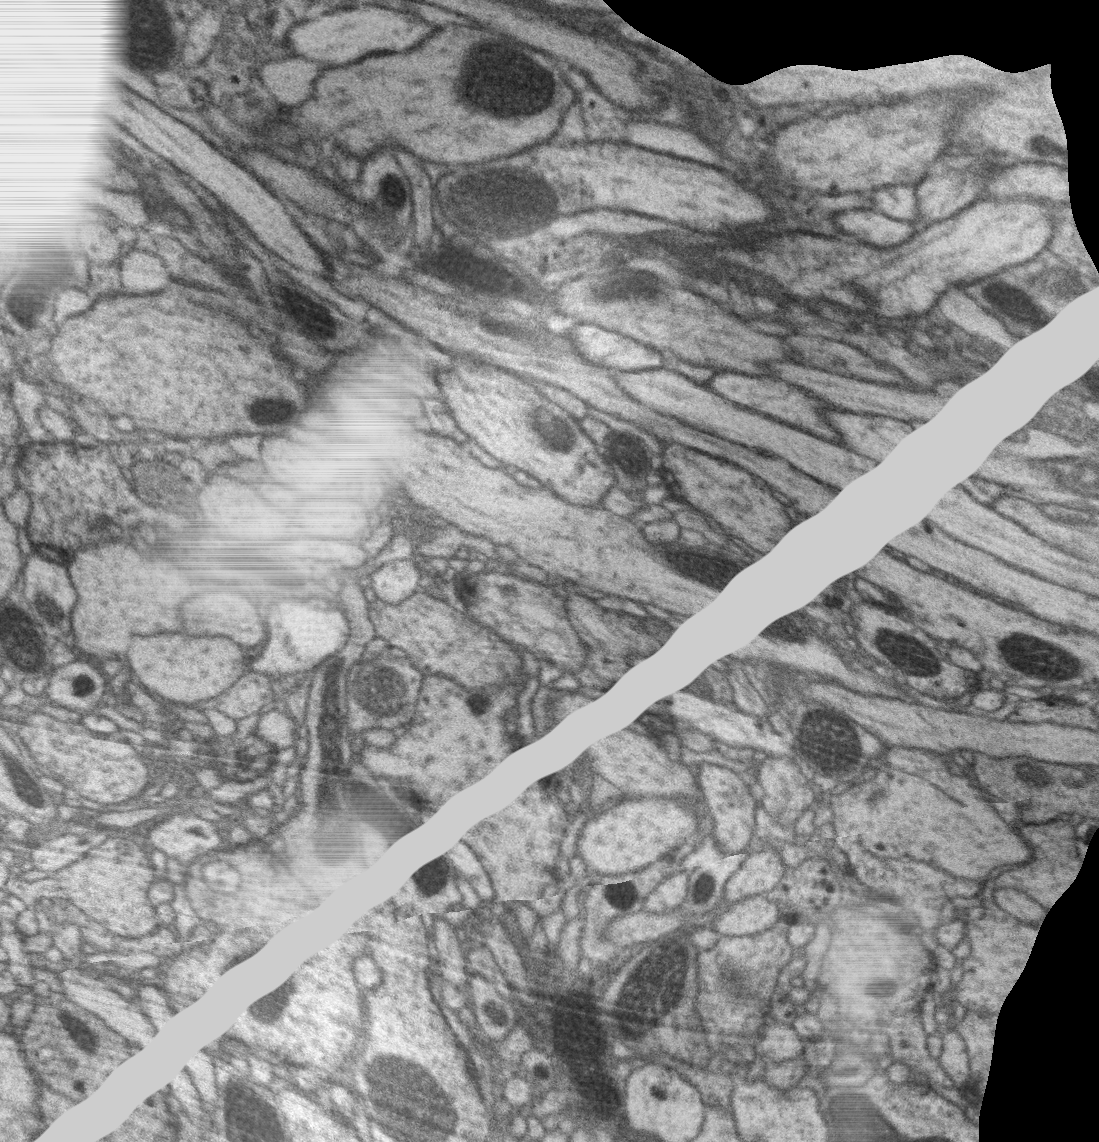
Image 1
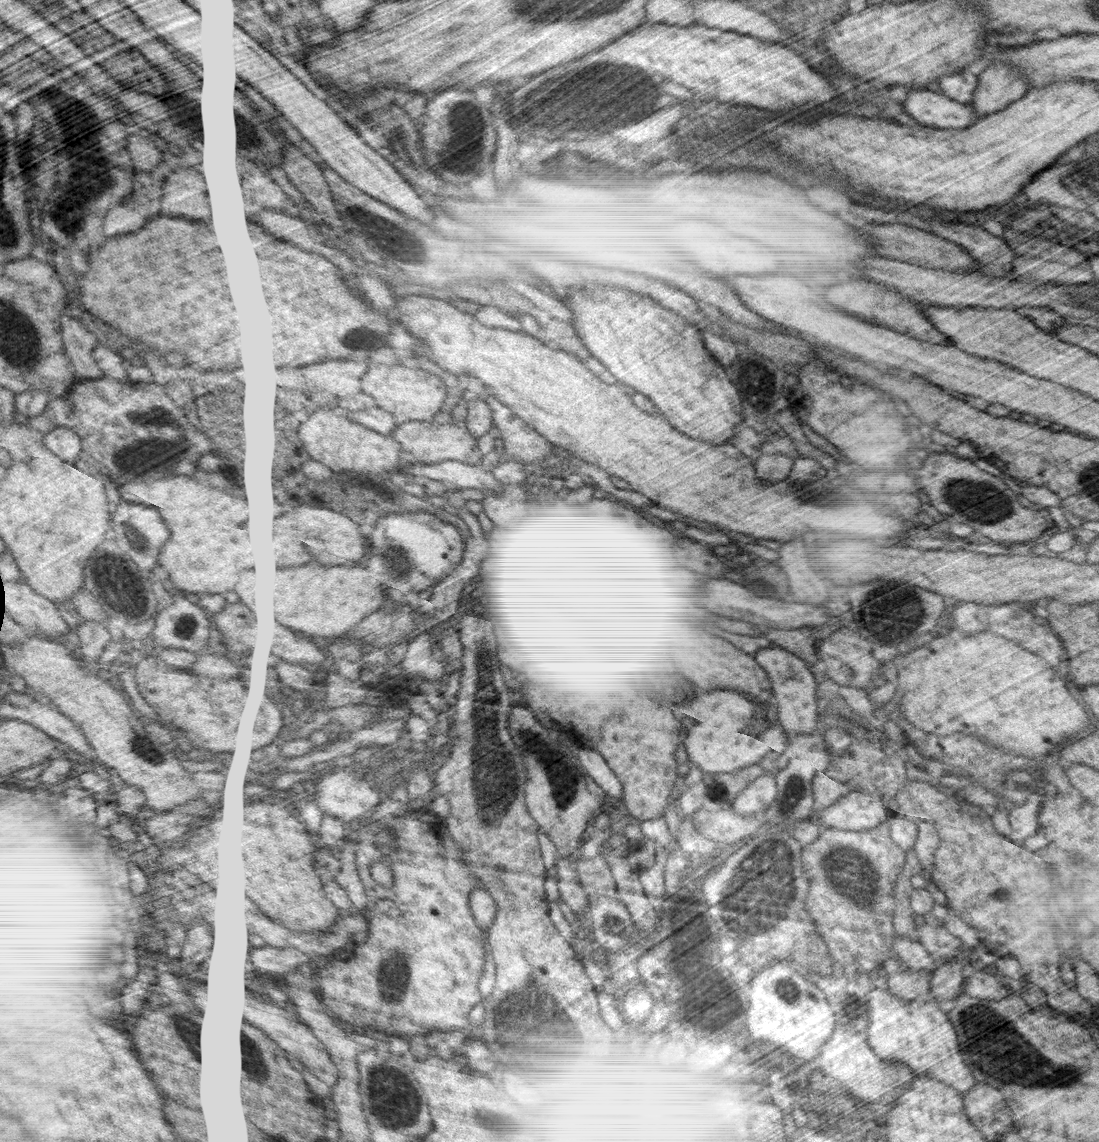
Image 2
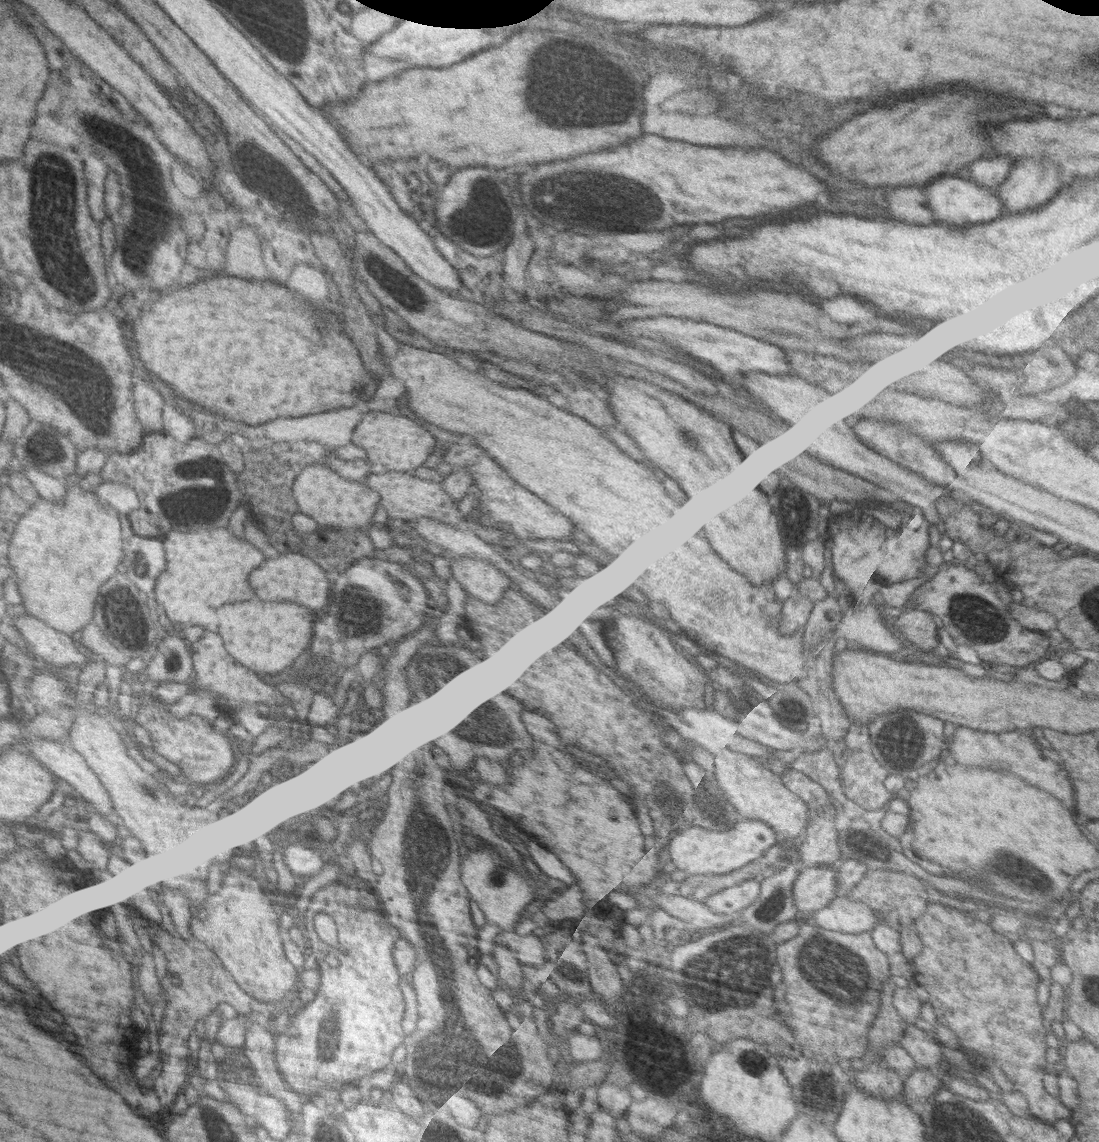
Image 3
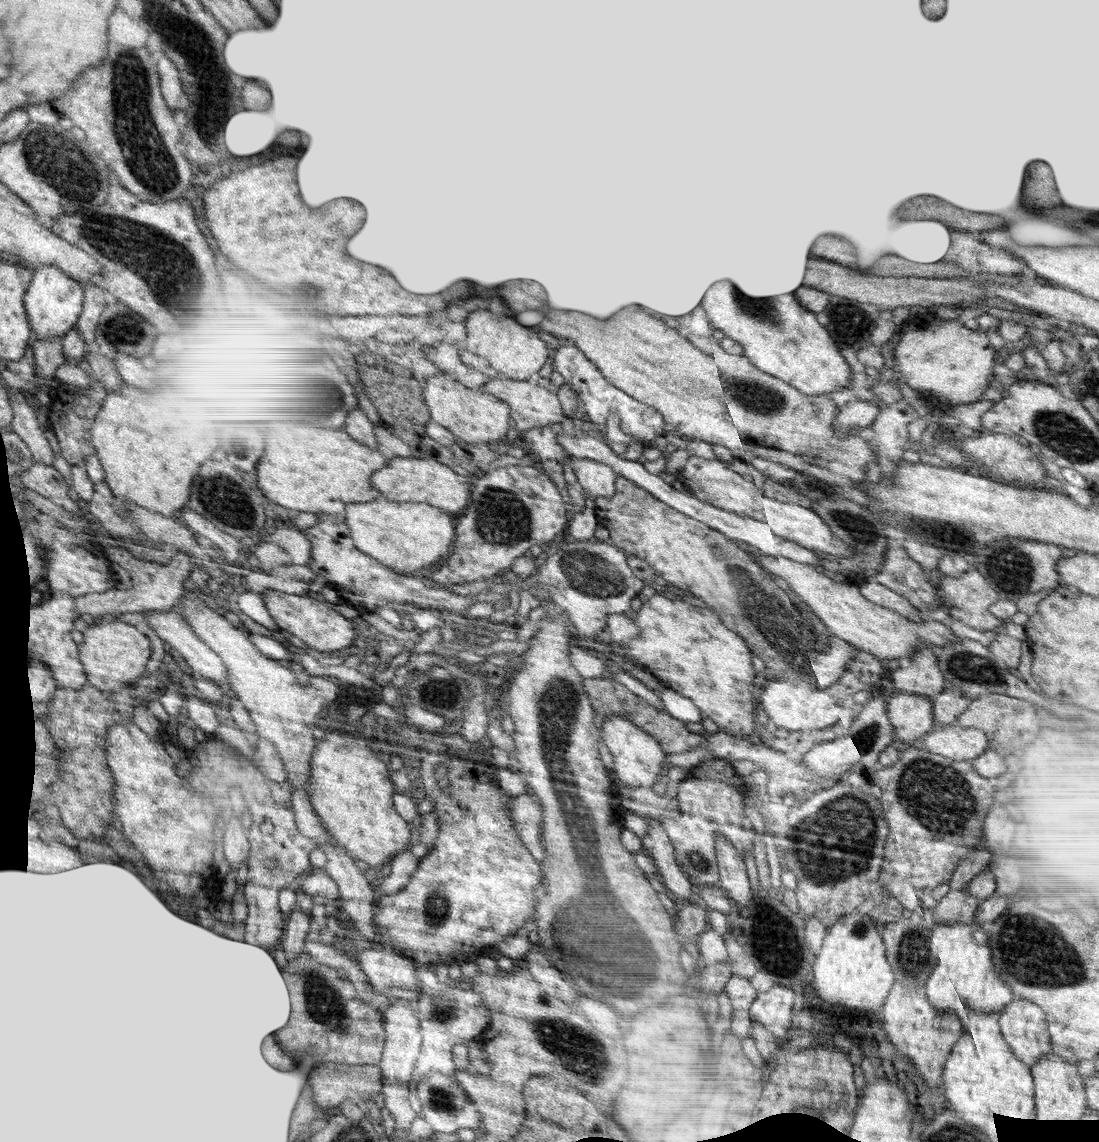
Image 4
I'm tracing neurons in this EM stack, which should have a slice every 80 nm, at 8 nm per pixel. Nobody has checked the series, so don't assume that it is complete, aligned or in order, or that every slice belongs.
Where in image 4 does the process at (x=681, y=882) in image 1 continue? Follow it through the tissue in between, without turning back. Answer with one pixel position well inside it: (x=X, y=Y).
(x=834, y=759)

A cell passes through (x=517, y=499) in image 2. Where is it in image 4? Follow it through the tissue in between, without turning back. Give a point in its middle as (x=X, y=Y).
(x=598, y=480)

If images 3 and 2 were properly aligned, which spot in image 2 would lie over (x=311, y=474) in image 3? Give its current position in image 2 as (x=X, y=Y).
(x=322, y=428)

